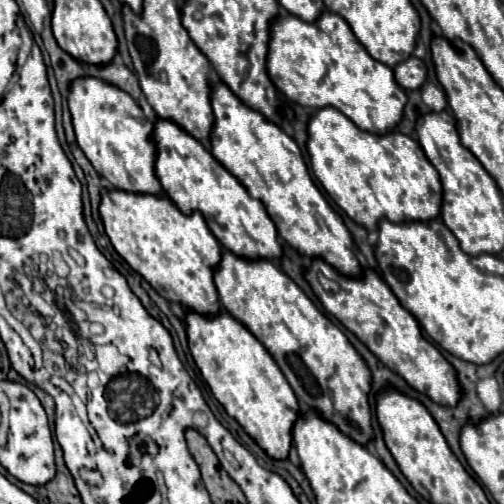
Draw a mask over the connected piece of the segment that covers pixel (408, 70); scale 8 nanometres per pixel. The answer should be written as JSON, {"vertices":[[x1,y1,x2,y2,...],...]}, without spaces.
{"vertices":[[410,56,408,60,394,66,396,82,406,90,418,90,426,80,426,66,420,58]]}

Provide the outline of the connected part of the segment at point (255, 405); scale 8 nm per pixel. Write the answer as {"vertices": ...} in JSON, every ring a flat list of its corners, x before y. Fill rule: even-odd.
{"vertices":[[188,312,186,328,190,352,216,400,270,458,286,460,300,404,268,350,228,312,220,312,214,318]]}

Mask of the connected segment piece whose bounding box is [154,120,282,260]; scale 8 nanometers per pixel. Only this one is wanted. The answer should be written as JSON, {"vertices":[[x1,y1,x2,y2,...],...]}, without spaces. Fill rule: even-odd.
{"vertices":[[158,120,154,128,158,148,156,176,166,196,184,214,202,212,210,232,220,240,224,250,246,260,280,260,282,246,278,232,264,206,248,194,248,190,190,134,170,120]]}

